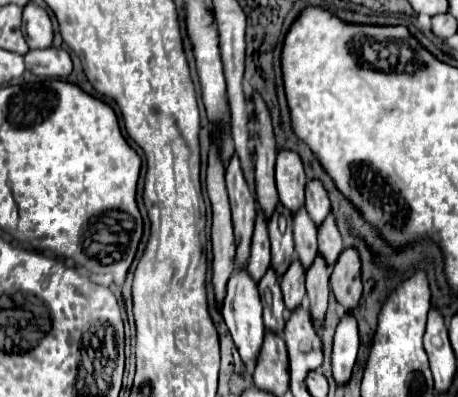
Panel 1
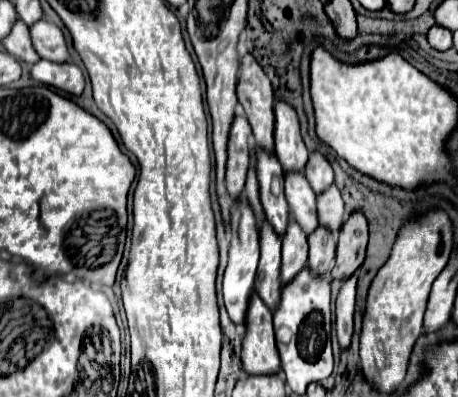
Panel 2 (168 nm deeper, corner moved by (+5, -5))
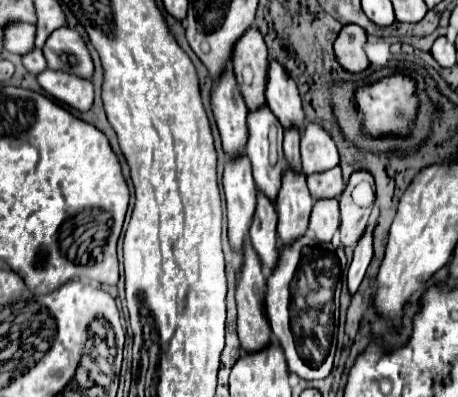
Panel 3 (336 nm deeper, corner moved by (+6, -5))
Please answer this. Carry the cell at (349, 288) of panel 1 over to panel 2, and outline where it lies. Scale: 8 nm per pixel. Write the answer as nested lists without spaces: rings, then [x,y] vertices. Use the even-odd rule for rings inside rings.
[[[361,211],[349,215],[349,219],[339,229],[337,245],[337,263],[331,271],[333,279],[351,277],[365,259],[367,247],[367,217]]]

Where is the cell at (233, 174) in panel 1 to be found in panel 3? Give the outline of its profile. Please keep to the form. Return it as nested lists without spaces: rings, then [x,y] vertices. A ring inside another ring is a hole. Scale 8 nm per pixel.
[[[232,69],[222,73],[216,89],[212,91],[212,111],[220,129],[226,157],[240,157],[248,143],[248,107],[240,95]]]

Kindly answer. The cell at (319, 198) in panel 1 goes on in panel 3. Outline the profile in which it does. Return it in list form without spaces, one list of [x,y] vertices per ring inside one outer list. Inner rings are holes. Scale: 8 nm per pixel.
[[[316,123],[306,125],[300,139],[300,153],[302,153],[302,169],[306,175],[324,173],[338,165],[338,149],[334,141]]]

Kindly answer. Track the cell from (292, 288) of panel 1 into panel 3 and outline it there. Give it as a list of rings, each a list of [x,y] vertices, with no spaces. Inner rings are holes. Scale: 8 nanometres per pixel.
[[[284,173],[280,187],[280,197],[276,201],[278,211],[278,239],[284,247],[300,239],[308,229],[312,209],[312,197],[306,187],[306,177],[296,177],[296,173]]]

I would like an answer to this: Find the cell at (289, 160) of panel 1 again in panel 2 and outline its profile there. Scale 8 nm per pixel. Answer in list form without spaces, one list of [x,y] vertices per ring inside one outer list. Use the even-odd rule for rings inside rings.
[[[283,99],[275,101],[275,153],[285,171],[303,169],[309,157],[297,111]]]

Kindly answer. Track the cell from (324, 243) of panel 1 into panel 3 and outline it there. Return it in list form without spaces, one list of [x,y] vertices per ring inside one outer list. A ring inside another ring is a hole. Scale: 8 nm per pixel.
[[[340,165],[336,169],[330,169],[328,173],[316,173],[312,177],[306,179],[308,181],[308,189],[312,199],[338,199],[340,193],[344,191],[344,183],[342,183],[342,173],[340,173]]]

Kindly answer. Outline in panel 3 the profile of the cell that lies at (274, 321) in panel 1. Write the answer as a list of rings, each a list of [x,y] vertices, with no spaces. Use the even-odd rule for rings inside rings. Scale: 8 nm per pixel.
[[[258,193],[258,205],[248,237],[266,271],[272,271],[278,265],[278,257],[280,257],[276,223],[278,223],[278,215],[274,205],[270,201],[264,201],[264,197],[260,197]]]

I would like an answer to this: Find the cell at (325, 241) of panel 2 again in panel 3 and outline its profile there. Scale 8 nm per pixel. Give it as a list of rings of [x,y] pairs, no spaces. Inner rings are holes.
[[[316,201],[310,215],[310,231],[314,233],[316,245],[326,245],[338,231],[340,213],[338,201]]]

